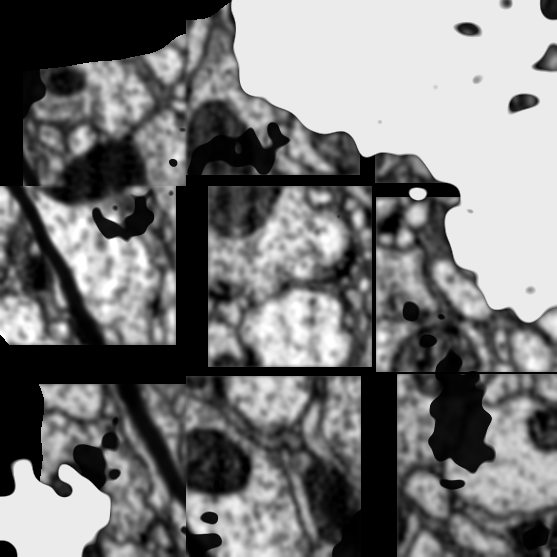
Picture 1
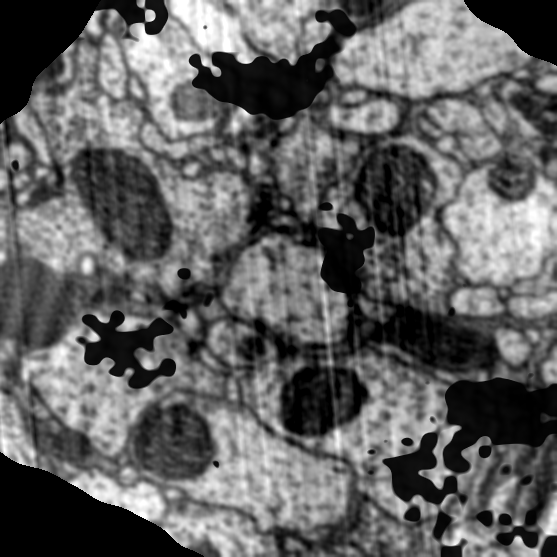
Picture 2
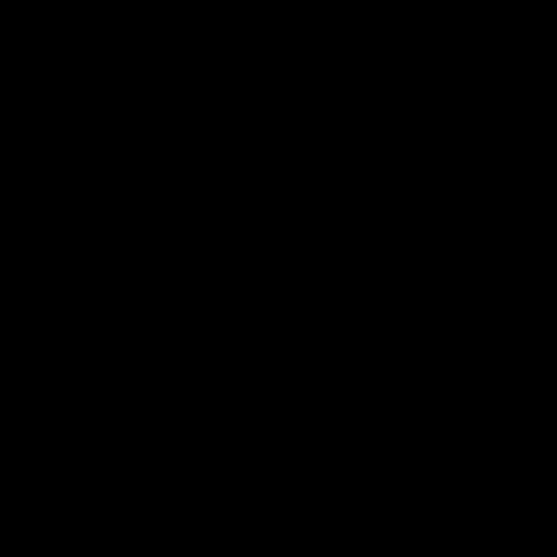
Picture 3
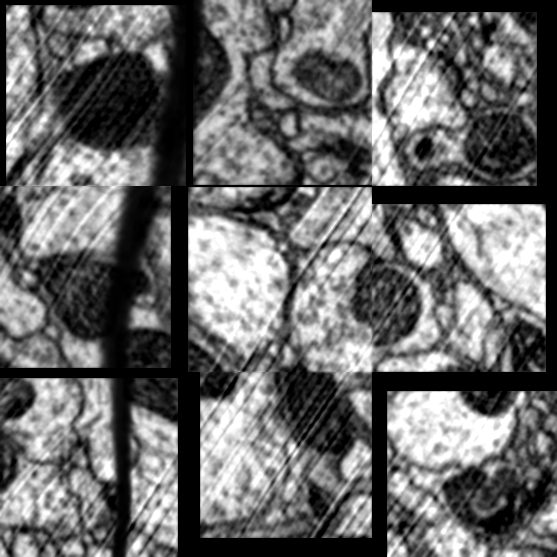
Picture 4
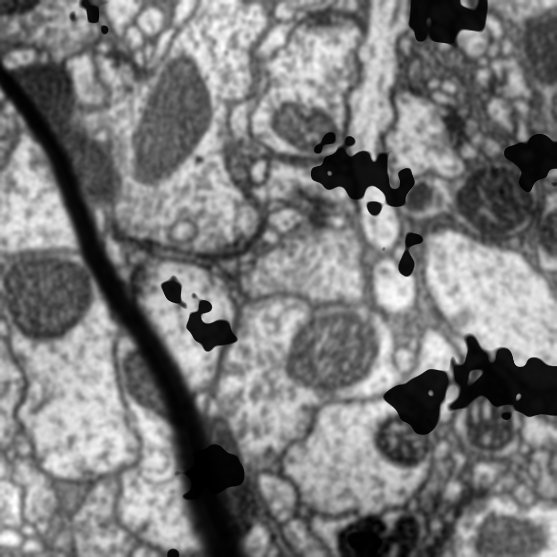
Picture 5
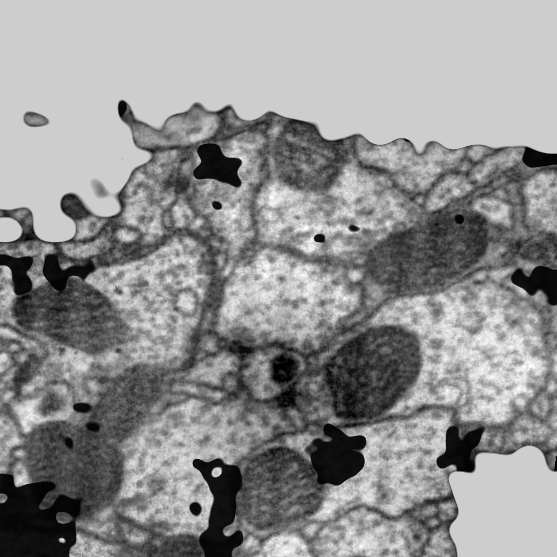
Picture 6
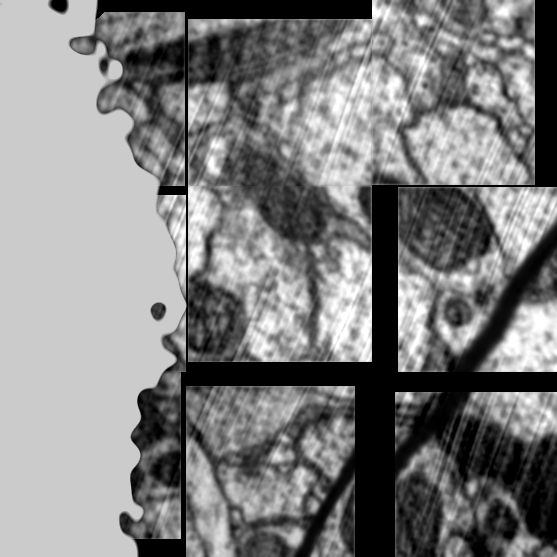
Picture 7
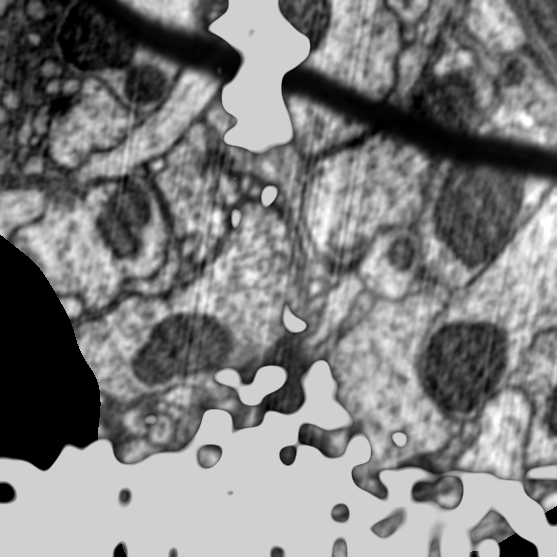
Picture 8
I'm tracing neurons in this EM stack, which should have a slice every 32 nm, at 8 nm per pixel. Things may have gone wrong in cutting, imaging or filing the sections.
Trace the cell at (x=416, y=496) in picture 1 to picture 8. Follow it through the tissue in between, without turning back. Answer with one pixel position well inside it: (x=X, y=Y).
(x=412, y=59)

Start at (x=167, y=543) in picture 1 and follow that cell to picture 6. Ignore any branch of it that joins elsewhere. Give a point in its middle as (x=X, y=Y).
(x=427, y=510)

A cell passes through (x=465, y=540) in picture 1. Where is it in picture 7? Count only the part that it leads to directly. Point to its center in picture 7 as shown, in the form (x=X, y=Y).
(x=150, y=135)

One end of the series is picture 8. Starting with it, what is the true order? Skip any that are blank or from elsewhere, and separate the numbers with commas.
8, 7, 6, 5, 4, 2, 1

